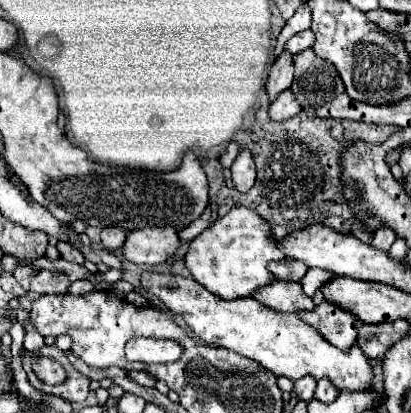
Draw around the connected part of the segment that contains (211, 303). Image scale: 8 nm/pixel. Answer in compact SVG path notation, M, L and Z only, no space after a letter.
M143 274L143 288L147 296L163 302L171 312L179 314L187 326L199 336L203 342L211 346L221 346L233 350L245 358L255 360L265 370L275 376L285 376L291 380L299 380L303 376L313 376L315 380L329 378L337 390L351 392L371 392L373 370L367 362L365 354L359 346L351 346L349 352L343 352L329 344L319 336L309 324L305 324L297 314L273 312L273 308L265 308L255 298L237 298L237 300L221 300L219 296L205 290L193 278L181 278L173 274Z

